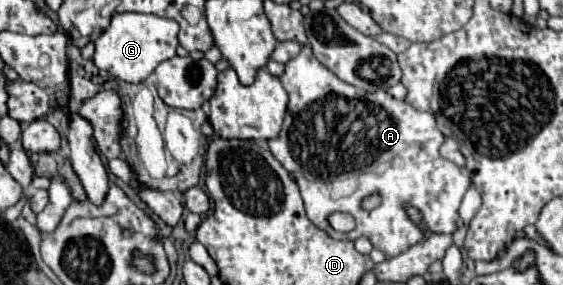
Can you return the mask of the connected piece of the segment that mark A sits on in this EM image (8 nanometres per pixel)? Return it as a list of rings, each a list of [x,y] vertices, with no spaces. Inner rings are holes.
[[[304,46],[302,52],[286,64],[286,70],[280,76],[280,80],[288,90],[288,116],[286,116],[286,122],[282,124],[280,134],[268,140],[268,146],[274,158],[296,178],[304,198],[306,214],[318,228],[326,230],[332,238],[338,238],[338,240],[356,240],[358,236],[366,236],[374,248],[394,258],[400,252],[424,240],[422,226],[414,224],[408,218],[410,206],[420,210],[422,224],[430,232],[452,234],[456,228],[464,224],[458,214],[458,208],[464,192],[470,188],[470,176],[466,168],[458,168],[438,154],[438,148],[444,142],[444,136],[436,128],[436,120],[430,112],[414,110],[410,104],[406,104],[404,100],[394,100],[384,90],[378,90],[372,94],[360,92],[358,88],[342,82],[324,64],[320,64],[312,54],[310,46]],[[370,175],[372,175],[372,182],[370,182],[372,188],[368,188],[370,184],[362,186],[362,180],[370,180]],[[372,192],[382,194],[382,204],[374,210],[362,210],[360,206],[362,198]],[[334,212],[352,214],[356,218],[356,228],[346,234],[336,232],[328,222],[328,216]]]

